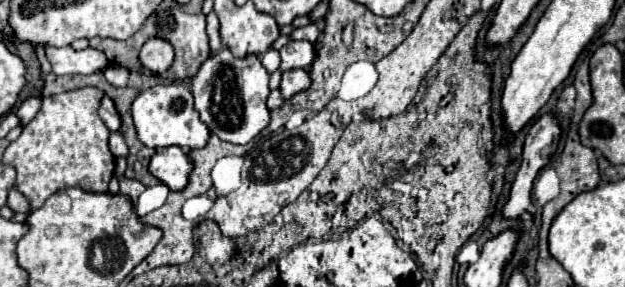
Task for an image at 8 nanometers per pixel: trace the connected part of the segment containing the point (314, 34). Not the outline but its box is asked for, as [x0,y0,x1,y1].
[290,24,321,44]

